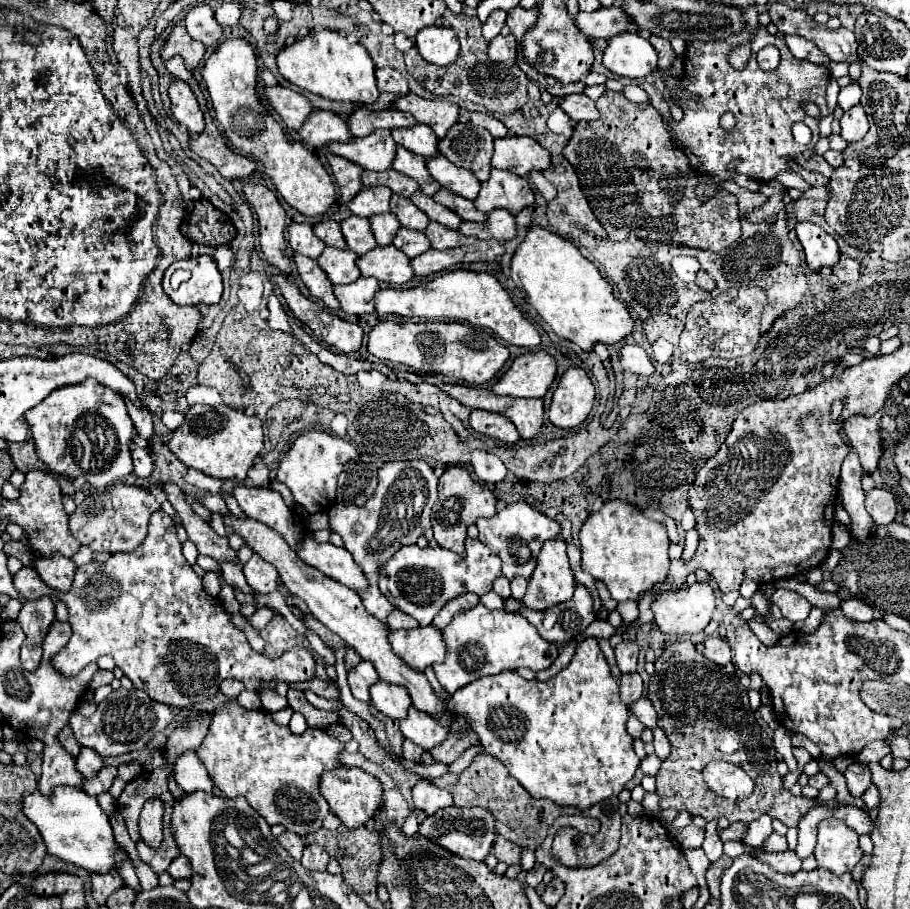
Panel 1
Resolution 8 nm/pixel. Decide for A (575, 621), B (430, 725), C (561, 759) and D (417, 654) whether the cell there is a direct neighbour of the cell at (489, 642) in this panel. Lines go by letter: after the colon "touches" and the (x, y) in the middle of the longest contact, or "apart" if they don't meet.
A: touches (536, 629)
B: apart
C: touches (481, 677)
D: touches (445, 650)

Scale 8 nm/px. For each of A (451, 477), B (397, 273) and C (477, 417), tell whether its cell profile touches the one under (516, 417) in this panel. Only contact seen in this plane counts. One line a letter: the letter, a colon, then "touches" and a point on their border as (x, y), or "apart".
A: apart
B: apart
C: touches (503, 416)

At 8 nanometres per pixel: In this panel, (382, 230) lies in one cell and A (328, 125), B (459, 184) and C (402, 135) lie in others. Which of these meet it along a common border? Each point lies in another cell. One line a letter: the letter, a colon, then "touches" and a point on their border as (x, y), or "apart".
A: apart
B: apart
C: apart

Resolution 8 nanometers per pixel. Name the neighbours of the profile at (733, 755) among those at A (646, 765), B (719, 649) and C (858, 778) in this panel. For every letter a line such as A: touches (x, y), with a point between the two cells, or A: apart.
A: touches (658, 769)
B: touches (710, 660)
C: touches (848, 790)

